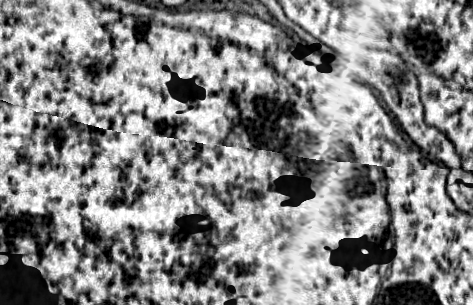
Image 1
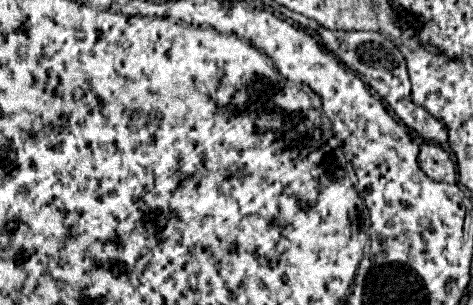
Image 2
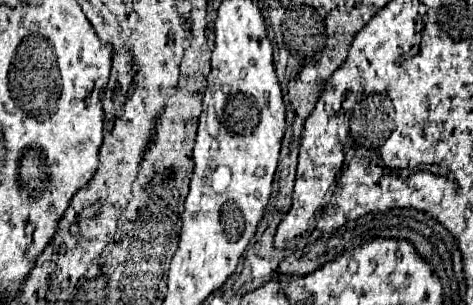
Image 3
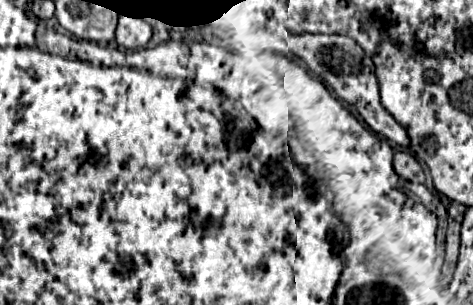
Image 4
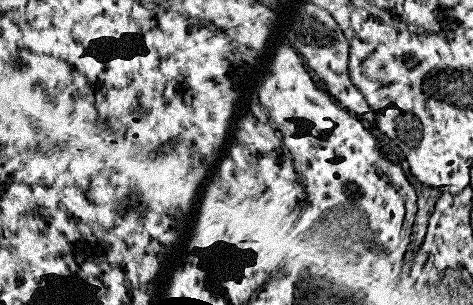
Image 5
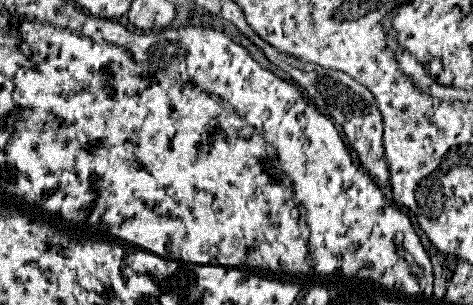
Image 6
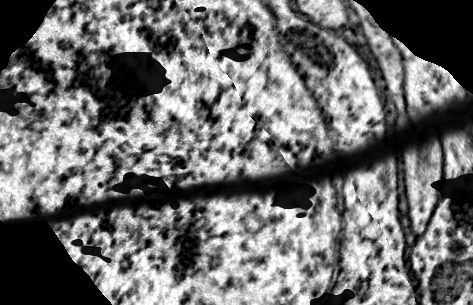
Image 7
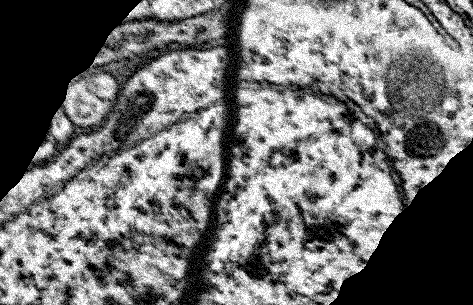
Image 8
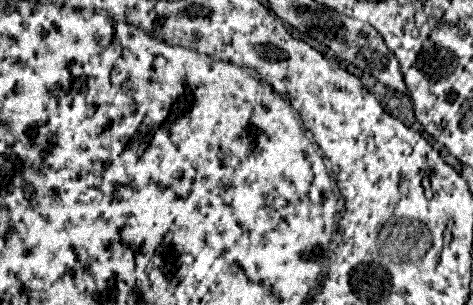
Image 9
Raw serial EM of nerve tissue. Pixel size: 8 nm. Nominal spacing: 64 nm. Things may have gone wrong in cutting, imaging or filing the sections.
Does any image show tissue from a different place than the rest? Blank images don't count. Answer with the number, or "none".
3

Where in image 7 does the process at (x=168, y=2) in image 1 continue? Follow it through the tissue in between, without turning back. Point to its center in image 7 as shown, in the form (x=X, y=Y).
(x=318, y=2)

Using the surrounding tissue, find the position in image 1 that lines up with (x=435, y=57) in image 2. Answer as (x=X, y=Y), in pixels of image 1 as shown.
(x=451, y=79)

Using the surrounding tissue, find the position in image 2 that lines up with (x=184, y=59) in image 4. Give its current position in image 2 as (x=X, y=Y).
(x=210, y=10)

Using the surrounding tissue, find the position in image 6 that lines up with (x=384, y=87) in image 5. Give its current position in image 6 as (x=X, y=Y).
(x=410, y=160)

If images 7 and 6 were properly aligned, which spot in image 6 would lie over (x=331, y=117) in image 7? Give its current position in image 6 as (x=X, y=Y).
(x=211, y=89)

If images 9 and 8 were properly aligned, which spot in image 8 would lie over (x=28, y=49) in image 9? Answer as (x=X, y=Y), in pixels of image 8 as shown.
(x=45, y=252)

